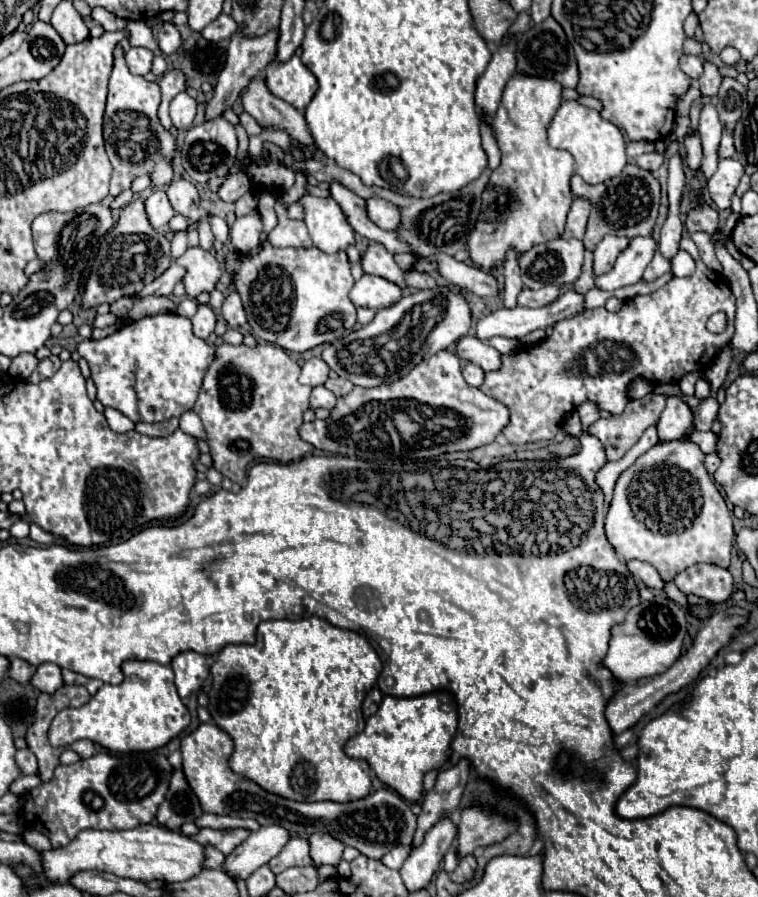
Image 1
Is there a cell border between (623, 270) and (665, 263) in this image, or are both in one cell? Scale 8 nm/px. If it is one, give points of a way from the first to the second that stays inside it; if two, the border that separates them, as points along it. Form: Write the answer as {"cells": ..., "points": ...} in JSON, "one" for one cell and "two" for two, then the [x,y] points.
{"cells":"two","points":[[642,279],[645,268],[653,259],[655,250],[657,248]]}

